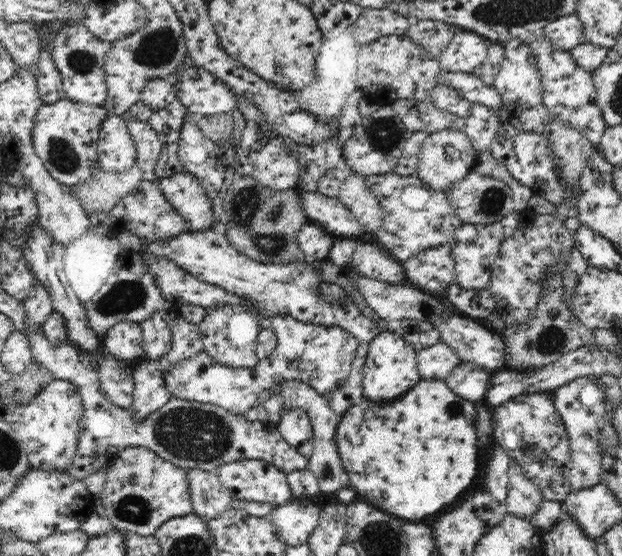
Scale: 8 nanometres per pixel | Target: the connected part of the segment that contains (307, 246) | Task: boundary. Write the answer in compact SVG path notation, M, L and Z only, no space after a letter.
M310 222L298 232L297 242L303 255L305 255L305 259L309 263L313 263L326 259L336 238L331 232Z

